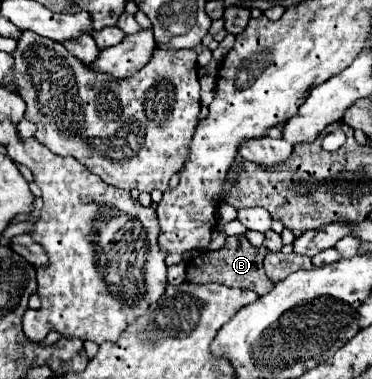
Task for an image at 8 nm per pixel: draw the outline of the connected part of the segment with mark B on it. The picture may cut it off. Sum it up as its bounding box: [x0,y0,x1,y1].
[186,234,274,296]

